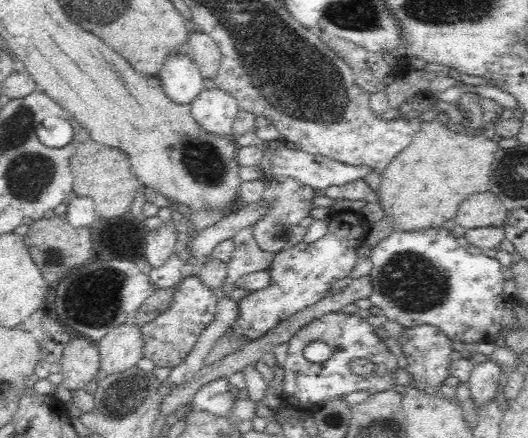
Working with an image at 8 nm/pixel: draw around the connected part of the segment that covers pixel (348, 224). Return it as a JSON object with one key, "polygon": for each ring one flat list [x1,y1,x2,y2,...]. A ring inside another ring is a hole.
{"polygon":[[360,212,335,213,328,222,327,234,323,238,313,244,301,242,275,254,271,266,266,269,270,283,265,288,249,291,247,296,238,300,239,316,231,326,231,332,245,336,247,342,256,340,294,316,295,312,325,298,331,284,341,278,347,278,353,271,357,261,357,248,363,245,369,229,370,223]]}

